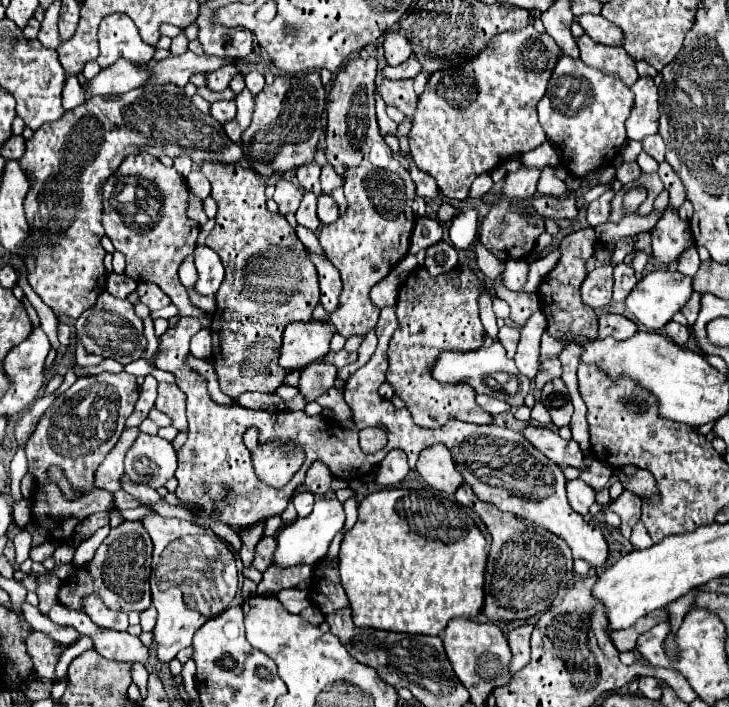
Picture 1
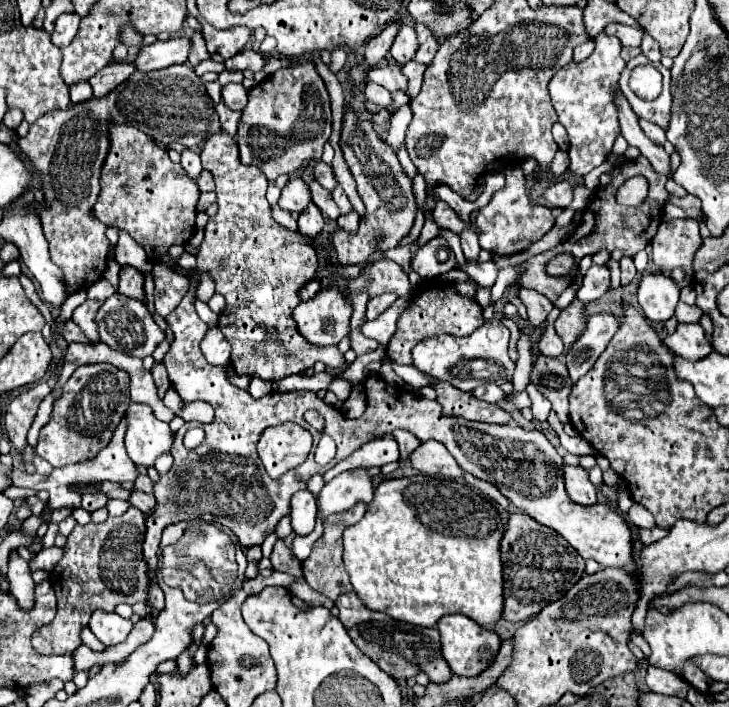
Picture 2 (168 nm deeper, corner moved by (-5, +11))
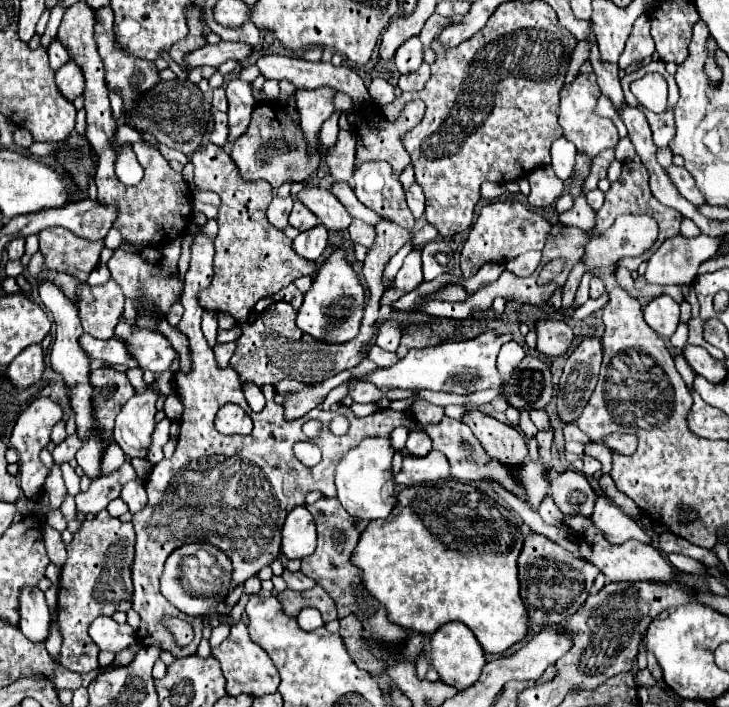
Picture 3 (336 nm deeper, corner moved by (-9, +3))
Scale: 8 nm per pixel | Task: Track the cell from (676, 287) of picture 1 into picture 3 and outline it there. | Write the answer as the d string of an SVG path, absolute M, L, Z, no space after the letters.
M660 295L644 307L644 319L660 337L668 339L680 323L680 305L672 297Z

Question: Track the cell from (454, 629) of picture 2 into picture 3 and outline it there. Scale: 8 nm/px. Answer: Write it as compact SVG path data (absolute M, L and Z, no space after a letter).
M446 623L430 635L430 661L446 685L452 685L462 691L474 685L474 681L478 681L480 671L486 665L486 655L478 645L474 633L464 623Z

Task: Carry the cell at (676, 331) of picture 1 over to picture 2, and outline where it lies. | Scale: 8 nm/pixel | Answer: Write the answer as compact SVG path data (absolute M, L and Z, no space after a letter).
M678 323L676 331L672 335L668 335L664 339L664 343L676 351L678 355L690 359L690 361L696 361L700 357L706 357L706 353L712 351L712 347L708 345L706 337L704 337L704 329L694 323Z

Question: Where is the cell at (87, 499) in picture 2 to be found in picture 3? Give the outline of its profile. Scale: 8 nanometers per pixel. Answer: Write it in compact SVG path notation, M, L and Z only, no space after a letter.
M98 511L92 521L84 521L82 527L74 533L70 545L66 545L68 561L62 567L60 577L60 597L58 597L58 623L62 629L62 653L60 665L74 673L88 673L98 669L98 647L90 641L88 627L90 623L102 615L102 607L106 605L106 615L110 617L118 609L118 601L122 601L122 611L132 609L132 581L130 581L130 565L134 561L134 527L130 523L122 523L120 519L110 517L108 511Z

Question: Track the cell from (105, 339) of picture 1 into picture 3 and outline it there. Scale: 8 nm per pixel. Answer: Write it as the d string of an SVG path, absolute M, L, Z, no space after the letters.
M120 321L116 327L116 337L126 341L126 347L142 369L150 369L156 375L170 369L172 361L178 357L168 339L156 331L136 329L136 325L130 327Z

